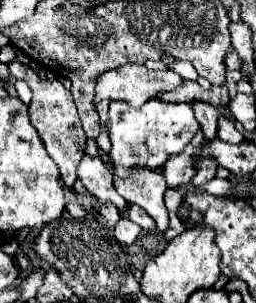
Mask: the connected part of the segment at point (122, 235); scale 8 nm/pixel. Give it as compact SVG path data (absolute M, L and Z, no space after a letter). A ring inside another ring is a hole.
M121 218L121 220L117 222L115 230L113 230L115 238L117 238L121 244L133 244L133 242L137 240L139 232L141 232L141 228L139 228L137 224L133 224L131 220L125 220L125 218Z

